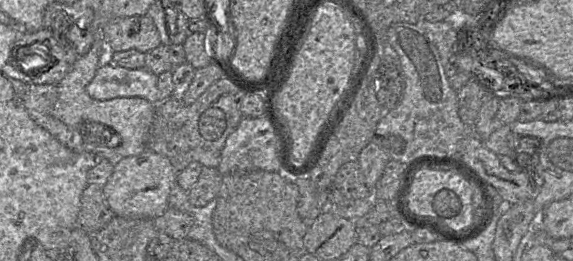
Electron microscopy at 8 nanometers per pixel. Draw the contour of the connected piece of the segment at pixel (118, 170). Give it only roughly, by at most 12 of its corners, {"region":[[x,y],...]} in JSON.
{"region":[[145,149],[114,162],[103,187],[114,216],[154,219],[177,172]]}

